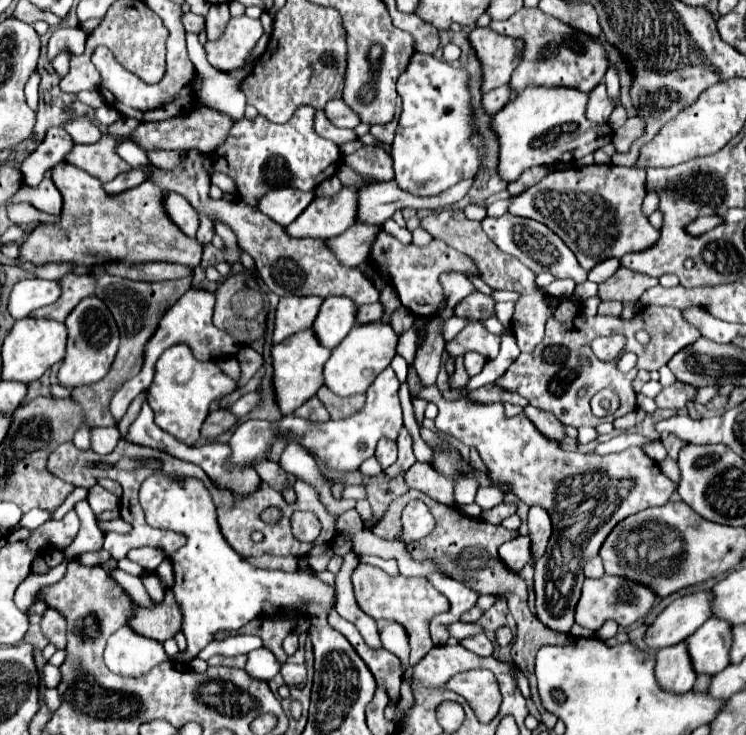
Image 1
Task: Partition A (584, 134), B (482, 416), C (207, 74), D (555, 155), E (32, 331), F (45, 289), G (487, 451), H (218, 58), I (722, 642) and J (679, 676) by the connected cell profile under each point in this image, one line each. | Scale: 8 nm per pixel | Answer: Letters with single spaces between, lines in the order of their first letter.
A D
B G
C
E
F
H
I
J

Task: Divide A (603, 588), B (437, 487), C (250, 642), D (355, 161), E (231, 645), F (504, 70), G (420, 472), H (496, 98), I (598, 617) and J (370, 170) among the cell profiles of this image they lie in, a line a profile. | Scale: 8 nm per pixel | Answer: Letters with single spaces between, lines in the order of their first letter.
A I
B G
C E
D J
F
H

